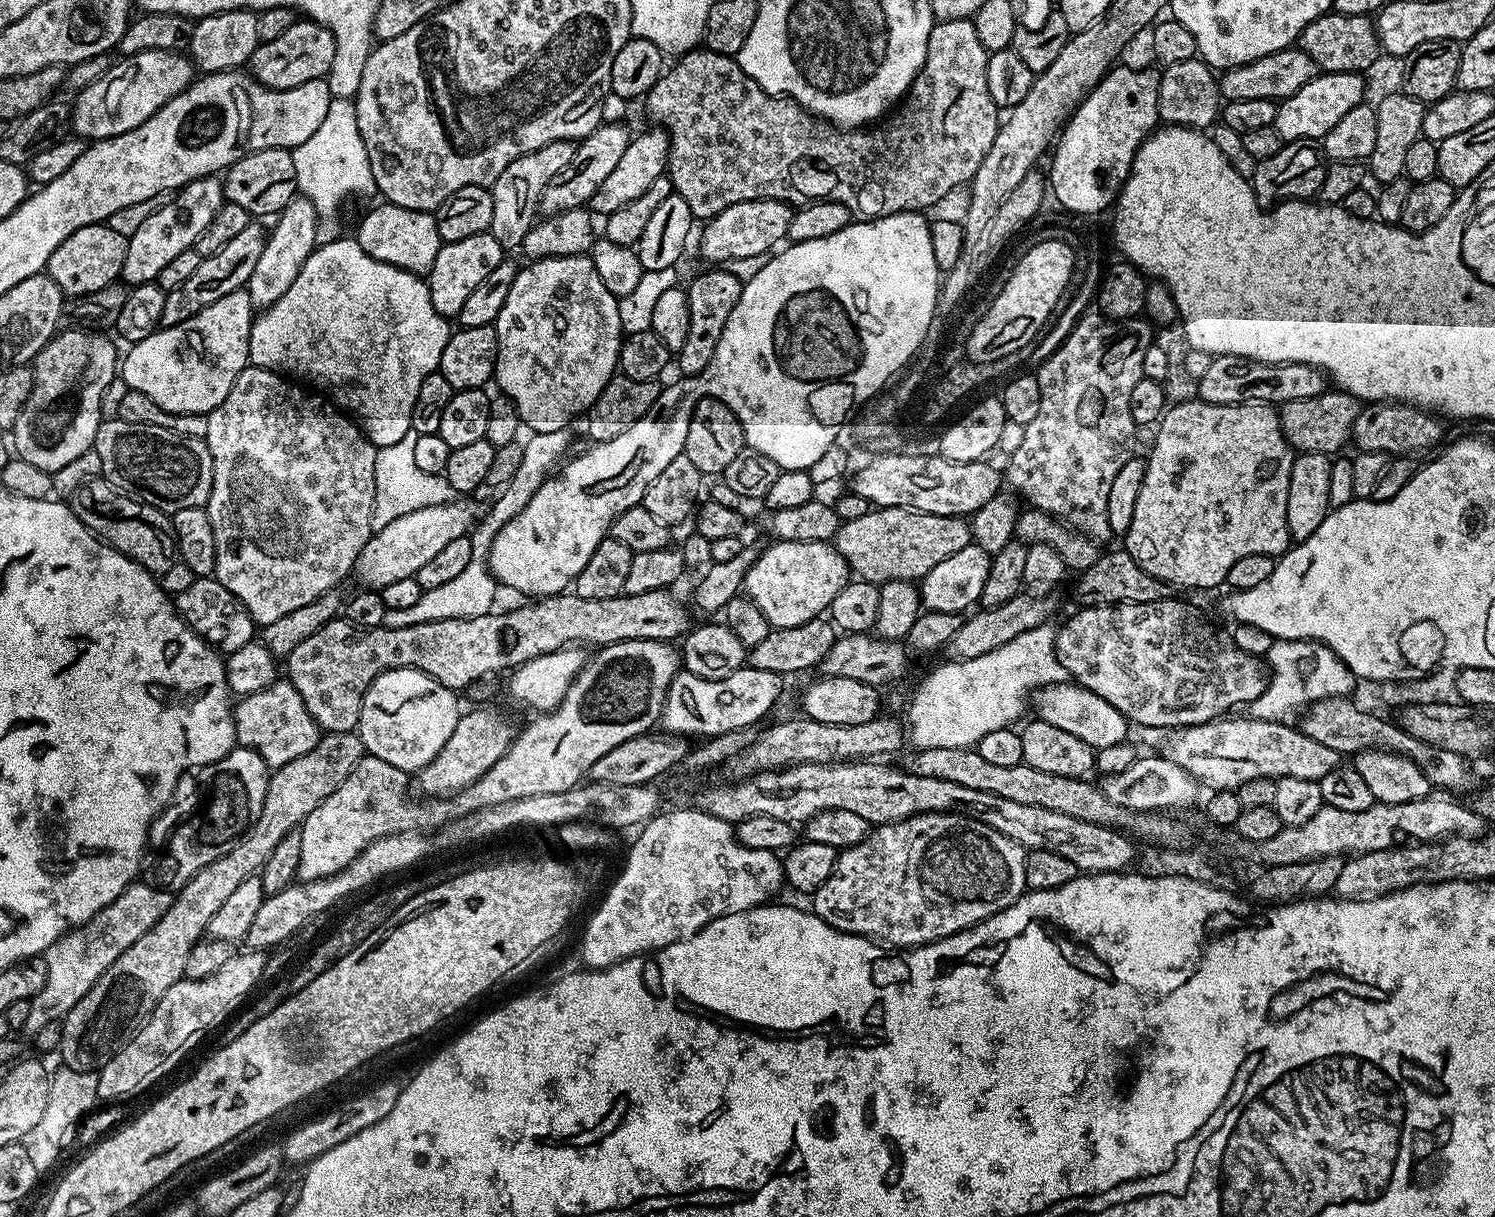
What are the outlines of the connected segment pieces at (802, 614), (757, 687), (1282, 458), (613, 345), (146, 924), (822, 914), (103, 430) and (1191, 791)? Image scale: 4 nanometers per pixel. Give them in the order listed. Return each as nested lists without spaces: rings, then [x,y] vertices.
[[[776,540],[763,553],[757,555],[744,579],[743,591],[762,610],[772,628],[802,626],[802,622],[823,617],[831,609],[834,598],[848,585],[850,569],[844,556],[832,542],[790,542]]]
[[[742,667],[721,680],[698,678],[686,671],[679,671],[668,687],[664,713],[660,724],[665,733],[689,738],[721,736],[726,730],[751,728],[771,710],[780,696],[782,678],[770,670]]]
[[[1199,398],[1171,406],[1158,421],[1156,437],[1152,440],[1152,453],[1146,456],[1142,490],[1138,490],[1138,502],[1134,502],[1134,518],[1130,518],[1130,530],[1123,537],[1123,547],[1154,578],[1180,588],[1216,588],[1223,585],[1230,574],[1230,566],[1238,558],[1247,558],[1250,554],[1266,554],[1279,558],[1288,551],[1293,538],[1288,532],[1286,522],[1286,498],[1290,494],[1290,470],[1294,459],[1294,450],[1285,438],[1280,425],[1279,411],[1271,404],[1211,404]]]
[[[591,255],[534,260],[517,271],[514,286],[498,310],[496,330],[496,370],[494,384],[514,402],[520,423],[533,433],[553,432],[571,425],[575,416],[583,417],[594,406],[606,382],[617,375],[620,345],[626,335],[622,318],[618,318],[620,301],[606,290]]]
[[[140,883],[129,884],[122,890],[122,894],[118,894],[118,898],[114,898],[114,902],[107,904],[102,911],[94,914],[94,918],[90,918],[80,927],[59,936],[48,951],[43,953],[46,962],[46,986],[42,986],[40,993],[31,1000],[30,1014],[23,1026],[25,1033],[34,1034],[42,1030],[42,1026],[63,1021],[68,1012],[74,1010],[74,1006],[78,1006],[82,998],[86,998],[90,986],[94,986],[94,982],[102,978],[108,967],[123,952],[130,950],[130,946],[134,946],[134,942],[138,942],[138,938],[142,938],[142,934],[146,934],[146,930],[150,930],[154,922],[162,918],[162,914],[166,914],[166,910],[172,905],[173,893]]]
[[[927,812],[873,827],[865,840],[843,849],[836,857],[830,878],[811,897],[810,908],[831,928],[867,936],[884,946],[893,944],[891,947],[896,950],[916,948],[973,928],[978,922],[1006,910],[1006,906],[1026,891],[1025,863],[1026,852],[1018,842],[973,816]]]
[[[119,418],[101,419],[98,426],[98,434],[96,435],[96,443],[94,445],[98,458],[102,458],[102,470],[104,471],[103,479],[108,480],[120,491],[132,496],[136,500],[146,502],[150,506],[160,508],[166,513],[177,512],[178,510],[186,510],[187,508],[202,508],[207,505],[210,498],[210,490],[212,489],[212,459],[210,458],[210,450],[208,449],[207,439],[199,440],[198,438],[190,438],[182,434],[174,434],[170,430],[166,430],[162,426],[146,426],[138,422],[122,422]]]
[[[1137,755],[1135,762],[1126,766],[1118,774],[1104,776],[1098,787],[1110,798],[1110,802],[1118,802],[1118,806],[1126,806],[1132,812],[1157,812],[1170,810],[1166,808],[1184,808],[1196,800],[1198,782],[1182,766],[1169,760],[1167,755]]]

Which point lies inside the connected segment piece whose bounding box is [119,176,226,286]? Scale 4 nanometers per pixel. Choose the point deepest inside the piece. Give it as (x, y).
(175, 226)

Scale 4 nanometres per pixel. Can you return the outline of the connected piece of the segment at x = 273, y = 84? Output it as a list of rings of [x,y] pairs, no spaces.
[[[307,18],[297,19],[297,22],[294,26],[290,26],[290,30],[286,30],[286,34],[281,34],[279,38],[274,38],[274,42],[262,42],[259,46],[254,50],[254,54],[249,58],[246,68],[247,71],[260,83],[262,86],[266,86],[267,88],[273,88],[274,90],[278,90],[281,92],[282,90],[290,90],[294,86],[302,86],[306,82],[310,82],[311,80],[323,80],[329,74],[328,71],[333,71],[334,65],[336,63],[336,36],[334,34],[330,34],[330,30],[326,30],[326,26],[322,26],[321,24],[315,24],[313,20]]]

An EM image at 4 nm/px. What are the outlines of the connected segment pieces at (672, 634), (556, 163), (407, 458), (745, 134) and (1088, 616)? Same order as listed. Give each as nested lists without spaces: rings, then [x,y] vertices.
[[[669,589],[650,590],[646,594],[630,594],[625,596],[623,594],[615,596],[614,598],[582,598],[575,594],[561,594],[558,596],[546,596],[537,599],[535,602],[524,602],[521,608],[512,608],[509,612],[499,612],[493,610],[486,613],[485,616],[478,618],[470,618],[463,620],[462,618],[446,618],[438,622],[422,622],[414,626],[402,626],[401,628],[358,628],[346,619],[337,618],[329,622],[326,626],[322,626],[322,630],[318,630],[314,634],[310,634],[310,638],[306,638],[306,642],[299,643],[294,646],[294,650],[286,658],[288,664],[288,672],[286,672],[287,679],[292,681],[294,690],[298,690],[298,694],[302,694],[302,702],[306,702],[306,710],[310,710],[310,718],[314,718],[314,722],[320,727],[321,733],[327,734],[329,732],[356,732],[357,724],[359,722],[359,710],[362,706],[363,696],[367,692],[367,688],[378,678],[384,671],[394,670],[395,668],[417,668],[424,671],[430,678],[436,679],[442,684],[453,690],[467,689],[469,686],[483,681],[483,676],[488,676],[491,672],[500,672],[503,668],[507,670],[515,670],[521,664],[525,664],[528,660],[538,658],[542,654],[550,654],[556,652],[559,648],[566,648],[569,646],[585,646],[584,644],[596,644],[592,646],[603,646],[605,644],[616,644],[620,640],[663,640],[665,642],[676,642],[681,639],[689,631],[690,623],[688,624],[688,612],[679,604],[678,601],[672,597],[673,593]]]
[[[561,140],[559,144],[547,144],[542,150],[534,150],[506,166],[502,174],[490,185],[490,191],[494,198],[494,218],[490,229],[494,238],[506,250],[519,249],[524,243],[526,234],[531,230],[534,221],[538,216],[540,207],[540,195],[546,190],[546,182],[562,170],[562,166],[570,163],[574,158],[576,144],[570,140]]]
[[[411,435],[394,442],[394,446],[386,446],[377,451],[374,478],[376,497],[372,507],[372,527],[376,530],[410,511],[450,503],[458,496],[442,474],[425,474],[418,470],[418,465],[414,462],[414,439]]]
[[[971,19],[942,20],[933,23],[924,67],[920,69],[914,82],[904,93],[899,107],[887,118],[881,119],[871,130],[864,128],[845,130],[819,118],[813,118],[796,101],[790,100],[786,96],[772,96],[766,90],[762,90],[762,86],[758,86],[758,82],[754,82],[754,78],[747,76],[733,57],[714,54],[707,50],[693,50],[685,52],[683,56],[679,57],[673,63],[676,65],[673,68],[671,65],[658,78],[655,86],[648,91],[646,103],[648,103],[649,114],[656,119],[655,123],[668,134],[666,174],[672,180],[675,195],[683,198],[686,206],[690,206],[693,217],[697,221],[707,222],[722,210],[726,210],[726,206],[734,206],[738,202],[750,202],[751,200],[780,200],[784,204],[793,206],[800,206],[814,200],[833,200],[845,204],[857,217],[878,220],[882,216],[893,216],[899,212],[923,213],[928,210],[924,208],[932,208],[939,200],[946,199],[959,184],[967,185],[978,170],[978,166],[982,166],[982,158],[986,158],[986,150],[990,150],[990,146],[994,146],[994,138],[1002,123],[1001,109],[996,107],[994,98],[990,98],[990,86],[986,86],[989,55],[990,53],[982,46],[982,42],[978,42],[978,32],[974,30]]]
[[[1176,599],[1159,600],[1153,604],[1097,604],[1095,608],[1081,607],[1080,612],[1074,613],[1064,625],[1056,628],[1056,657],[1068,671],[1069,677],[1081,688],[1098,694],[1098,698],[1106,698],[1106,702],[1110,702],[1110,706],[1114,706],[1114,710],[1118,710],[1129,722],[1140,728],[1179,730],[1195,724],[1218,720],[1225,714],[1231,713],[1228,711],[1238,707],[1239,704],[1251,705],[1252,701],[1257,700],[1268,686],[1269,673],[1266,671],[1265,661],[1261,657],[1244,653],[1235,645],[1227,631],[1219,632],[1194,605]]]

